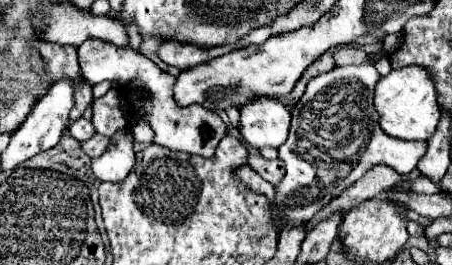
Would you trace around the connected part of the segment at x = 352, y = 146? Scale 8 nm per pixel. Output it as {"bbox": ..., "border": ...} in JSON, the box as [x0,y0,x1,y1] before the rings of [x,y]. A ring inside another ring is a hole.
{"bbox":[271,63,427,233],"border":[[[365,63],[335,67],[309,81],[303,97],[291,109],[289,139],[279,147],[285,175],[275,185],[275,205],[271,209],[271,213],[279,215],[279,225],[271,217],[271,225],[277,233],[285,227],[305,225],[323,205],[357,183],[375,165],[383,163],[397,173],[411,173],[425,155],[427,143],[409,143],[389,137],[379,129],[379,113],[375,113],[371,101],[379,79],[381,75],[377,69],[371,63]],[[323,161],[331,167],[331,173],[317,173],[317,165]],[[337,163],[349,163],[349,167]]]}

